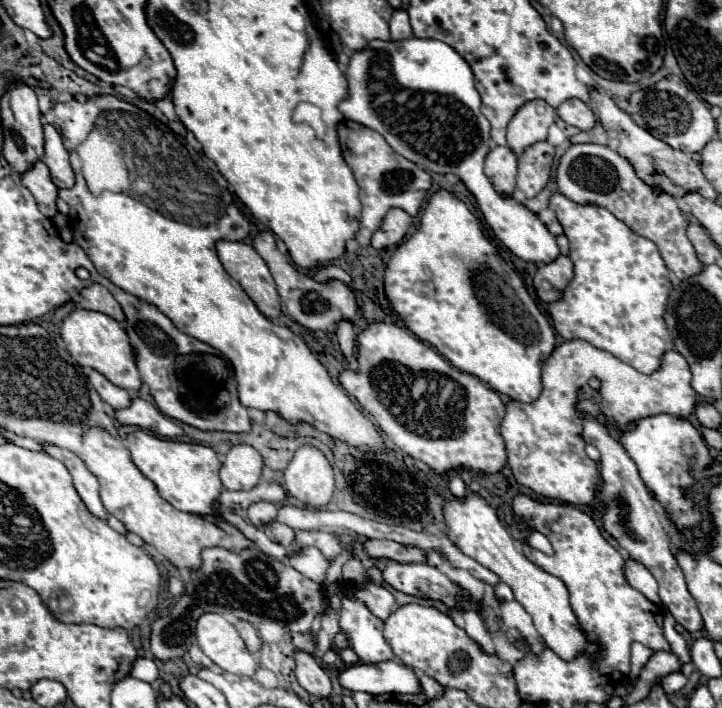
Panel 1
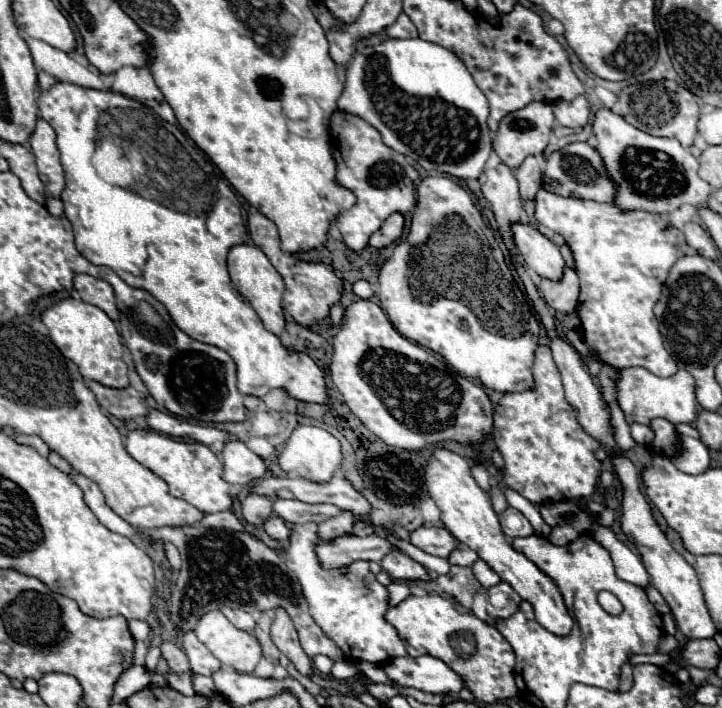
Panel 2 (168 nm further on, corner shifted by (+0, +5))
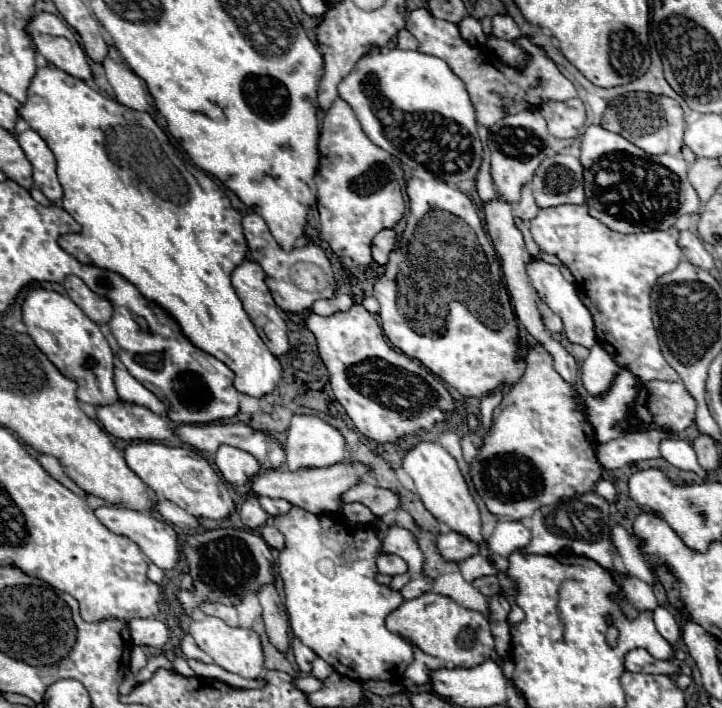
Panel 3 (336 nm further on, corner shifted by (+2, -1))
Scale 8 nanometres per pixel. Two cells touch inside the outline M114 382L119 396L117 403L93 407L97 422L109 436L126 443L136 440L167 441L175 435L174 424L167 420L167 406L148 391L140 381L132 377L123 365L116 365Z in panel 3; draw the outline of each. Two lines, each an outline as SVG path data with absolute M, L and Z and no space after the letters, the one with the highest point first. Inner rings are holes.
M116 365L114 382L119 400L132 403L138 403L148 407L153 413L167 416L167 406L158 400L154 393L148 391L140 381L132 377L123 365Z
M127 401L93 407L97 422L109 436L126 443L136 440L167 441L175 435L174 424L148 407Z

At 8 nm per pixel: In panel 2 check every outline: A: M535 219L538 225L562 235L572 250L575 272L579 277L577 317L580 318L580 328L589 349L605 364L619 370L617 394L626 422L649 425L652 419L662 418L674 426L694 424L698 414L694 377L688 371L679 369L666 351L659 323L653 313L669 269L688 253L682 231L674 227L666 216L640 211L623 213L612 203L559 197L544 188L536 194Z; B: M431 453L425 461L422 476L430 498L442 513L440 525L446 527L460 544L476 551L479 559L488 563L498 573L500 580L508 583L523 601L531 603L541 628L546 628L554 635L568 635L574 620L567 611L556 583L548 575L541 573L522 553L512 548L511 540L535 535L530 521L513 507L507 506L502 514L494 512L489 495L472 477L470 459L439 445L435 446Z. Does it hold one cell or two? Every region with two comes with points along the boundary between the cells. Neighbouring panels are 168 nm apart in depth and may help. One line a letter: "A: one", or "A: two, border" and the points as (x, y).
A: two, border (618, 369), (641, 366), (663, 377), (673, 375), (679, 370)
B: two, border (499, 514), (498, 520), (501, 531), (510, 540)

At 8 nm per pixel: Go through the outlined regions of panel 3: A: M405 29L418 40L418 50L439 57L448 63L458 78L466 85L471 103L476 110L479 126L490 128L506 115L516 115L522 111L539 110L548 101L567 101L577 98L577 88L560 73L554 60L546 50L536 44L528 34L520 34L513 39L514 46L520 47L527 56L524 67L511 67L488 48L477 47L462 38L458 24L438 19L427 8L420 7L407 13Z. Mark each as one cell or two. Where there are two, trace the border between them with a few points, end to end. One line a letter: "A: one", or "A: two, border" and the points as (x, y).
A: one

